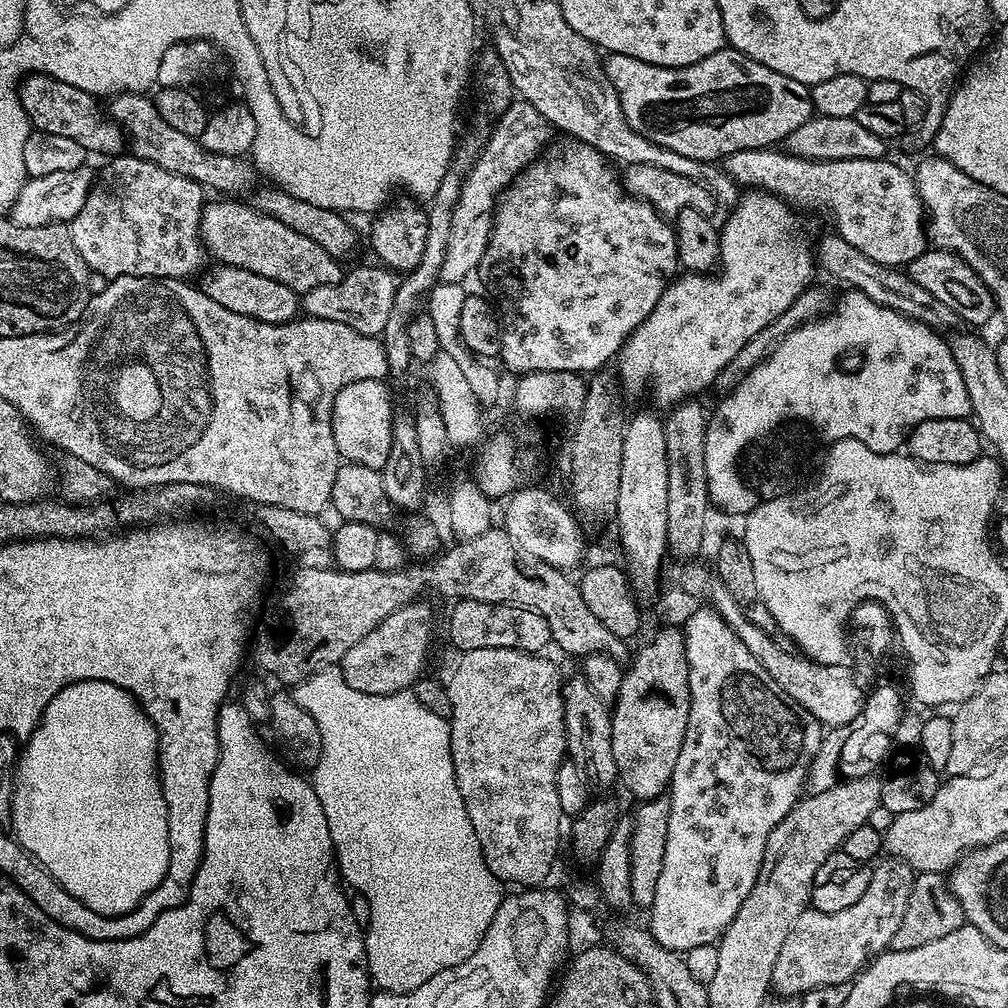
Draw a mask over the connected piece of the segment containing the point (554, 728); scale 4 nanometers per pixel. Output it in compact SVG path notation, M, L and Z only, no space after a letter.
M487 648L486 650L470 650L463 653L459 657L460 661L456 664L456 669L452 672L452 677L446 680L446 687L450 694L450 706L452 707L452 715L450 717L450 742L448 743L448 751L454 762L454 774L456 775L456 781L458 782L458 790L462 794L462 802L466 802L466 814L470 814L470 826L474 830L476 835L476 841L480 844L480 849L484 855L484 861L486 866L490 870L490 874L494 874L496 879L508 884L520 884L516 886L540 886L545 883L544 879L552 872L552 867L556 864L556 851L560 848L560 820L565 819L562 806L558 806L558 786L556 785L556 779L558 778L558 766L565 763L566 753L568 751L568 743L566 742L566 730L564 729L564 700L560 696L560 690L562 687L562 676L556 673L556 668L547 660L547 655L537 654L534 652L519 652L518 650L510 650L509 648Z

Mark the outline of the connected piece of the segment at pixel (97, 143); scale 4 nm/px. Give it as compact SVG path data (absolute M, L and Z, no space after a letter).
M39 74L27 75L18 89L22 110L26 110L28 123L38 132L58 134L61 138L74 138L85 153L101 152L104 158L119 156L125 151L126 137L124 129L112 119L107 111L100 109L101 101L89 92L78 90L58 78Z

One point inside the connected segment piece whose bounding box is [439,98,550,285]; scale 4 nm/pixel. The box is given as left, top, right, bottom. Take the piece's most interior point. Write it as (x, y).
(520, 135)

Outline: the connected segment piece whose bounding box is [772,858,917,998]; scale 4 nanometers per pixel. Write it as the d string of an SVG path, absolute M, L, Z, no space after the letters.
M884 858L872 868L870 886L866 886L866 894L862 894L862 898L854 902L854 906L833 912L823 912L811 906L805 908L798 922L794 922L790 934L786 934L786 942L782 942L778 962L774 962L772 971L772 988L780 991L781 997L800 998L804 996L803 992L812 992L815 988L817 991L826 986L849 983L869 961L891 945L898 926L902 926L902 914L906 914L906 902L910 902L910 890L916 877L917 873L905 860Z

